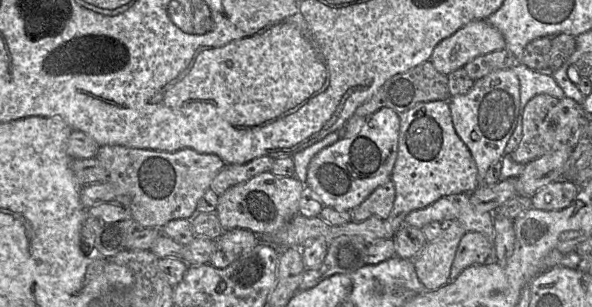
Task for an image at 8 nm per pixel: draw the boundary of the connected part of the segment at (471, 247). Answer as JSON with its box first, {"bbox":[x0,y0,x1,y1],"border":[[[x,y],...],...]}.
{"bbox":[450,232,494,282],"border":[[[466,232],[461,238],[450,273],[450,282],[455,281],[467,268],[492,261],[494,246],[482,233]]]}

